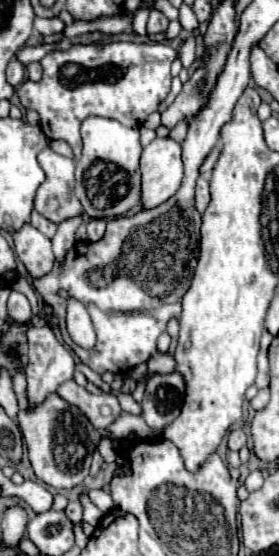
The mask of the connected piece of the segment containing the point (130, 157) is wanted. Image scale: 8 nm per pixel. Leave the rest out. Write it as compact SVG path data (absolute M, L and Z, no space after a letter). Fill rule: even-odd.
M88 117L82 121L84 149L76 161L76 187L84 211L90 217L120 217L140 203L140 129L126 127L116 119Z

